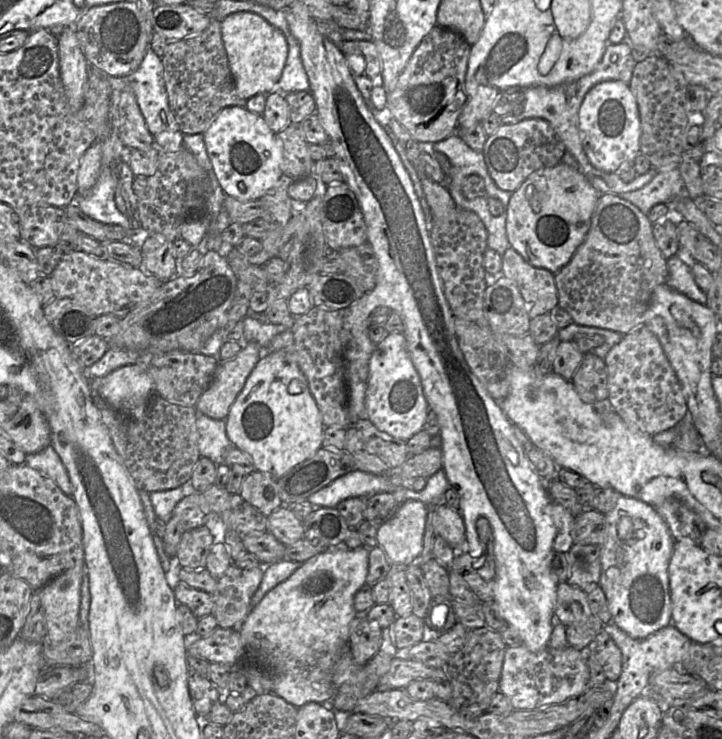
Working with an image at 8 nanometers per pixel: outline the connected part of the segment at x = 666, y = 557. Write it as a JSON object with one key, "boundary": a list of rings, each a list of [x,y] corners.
{"boundary":[[[619,494],[616,502],[618,522],[622,516],[632,519],[634,531],[631,541],[618,538],[615,524],[609,526],[605,542],[601,545],[601,574],[599,586],[602,588],[612,616],[612,623],[626,632],[633,639],[644,639],[656,631],[671,624],[671,602],[669,591],[668,566],[671,559],[675,540],[667,524],[655,510],[655,507],[641,500]]]}

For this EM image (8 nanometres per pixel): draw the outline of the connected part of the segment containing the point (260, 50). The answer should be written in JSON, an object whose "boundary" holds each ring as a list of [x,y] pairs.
{"boundary":[[[237,12],[224,18],[221,34],[238,96],[248,100],[256,94],[272,93],[288,56],[285,36],[263,17],[252,12]]]}

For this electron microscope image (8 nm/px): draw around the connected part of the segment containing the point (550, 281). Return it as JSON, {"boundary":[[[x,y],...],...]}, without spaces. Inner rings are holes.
{"boundary":[[[512,247],[502,254],[501,275],[517,286],[530,319],[550,313],[558,305],[555,274],[532,266]]]}

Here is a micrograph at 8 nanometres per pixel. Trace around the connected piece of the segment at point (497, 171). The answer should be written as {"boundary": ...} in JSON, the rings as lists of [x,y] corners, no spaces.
{"boundary":[[[541,118],[502,124],[488,136],[483,155],[490,177],[498,188],[514,192],[533,172],[562,162],[566,147],[552,126]]]}

